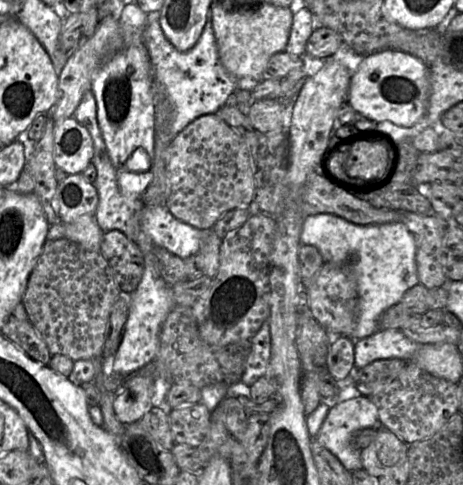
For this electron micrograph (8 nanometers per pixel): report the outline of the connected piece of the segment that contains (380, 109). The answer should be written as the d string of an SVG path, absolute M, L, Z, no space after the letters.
M393 49L366 55L350 79L347 102L353 109L374 122L389 121L395 125L411 127L425 117L431 95L429 68L417 57Z

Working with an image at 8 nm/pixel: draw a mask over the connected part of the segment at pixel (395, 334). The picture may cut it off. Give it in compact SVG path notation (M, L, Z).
M379 329L374 334L355 340L355 368L360 369L378 359L410 361L420 347L401 329Z

